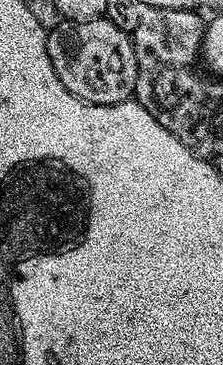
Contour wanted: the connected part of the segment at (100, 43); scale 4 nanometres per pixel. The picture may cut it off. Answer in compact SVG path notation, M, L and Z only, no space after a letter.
M111 18L94 20L93 22L60 23L60 28L51 28L47 45L49 46L49 62L53 62L53 70L57 78L61 78L61 86L69 90L78 100L87 104L96 104L102 108L116 108L119 104L128 103L134 97L137 86L137 54L132 37L123 33Z

